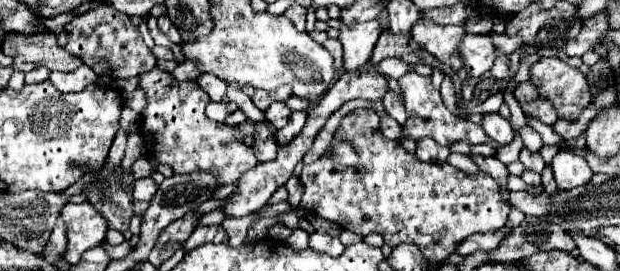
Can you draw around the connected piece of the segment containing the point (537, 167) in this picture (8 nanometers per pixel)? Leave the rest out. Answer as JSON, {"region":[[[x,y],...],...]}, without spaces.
{"region":[[[522,148],[522,152],[520,152],[520,162],[522,162],[528,170],[534,170],[534,172],[542,172],[542,170],[544,170],[544,160],[542,160],[540,152],[530,152],[528,148]]]}

